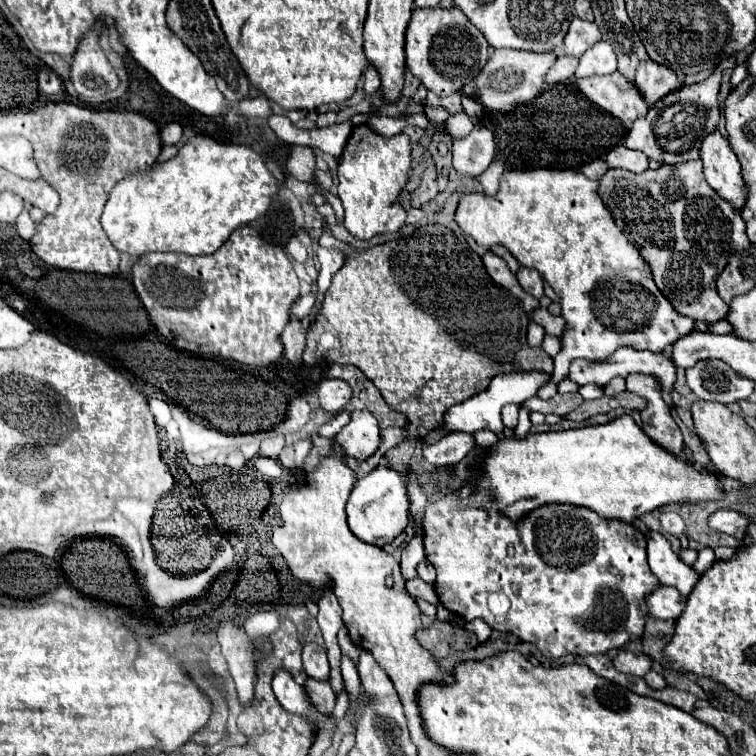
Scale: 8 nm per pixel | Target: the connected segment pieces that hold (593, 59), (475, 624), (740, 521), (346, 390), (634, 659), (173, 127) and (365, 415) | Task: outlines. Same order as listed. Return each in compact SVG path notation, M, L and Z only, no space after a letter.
M597 42L591 46L581 58L575 72L575 78L589 78L589 76L603 76L617 70L617 56L607 42Z
M475 618L471 622L465 622L465 628L469 632L473 632L479 642L485 642L489 638L489 634L491 634L491 626L485 620L481 620L481 618Z
M717 510L709 516L709 528L717 532L725 532L735 536L739 542L745 536L745 530L749 526L749 518L735 510Z
M327 378L319 386L319 402L327 412L341 412L351 398L351 388L347 382L337 378Z
M621 648L619 654L613 658L613 664L615 664L615 668L619 672L645 676L651 670L651 666L653 666L653 658L643 654L643 652L631 652L627 648Z
M175 122L175 124L167 124L163 130L161 130L161 138L163 138L163 144L177 144L181 140L181 132L183 128Z
M365 410L351 412L351 422L339 434L335 434L333 440L347 456L365 460L379 446L379 426L375 416Z

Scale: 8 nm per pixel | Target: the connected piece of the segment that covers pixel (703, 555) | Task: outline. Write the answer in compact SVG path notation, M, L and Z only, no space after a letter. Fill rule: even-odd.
M703 548L701 552L699 552L699 558L697 558L697 562L693 564L693 568L699 572L699 574L703 574L711 564L715 562L715 556L713 556L713 548Z

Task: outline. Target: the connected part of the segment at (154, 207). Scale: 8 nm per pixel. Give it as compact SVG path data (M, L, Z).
M196 134L179 150L179 154L175 158L171 158L169 162L163 162L163 164L155 164L155 168L151 168L149 172L145 174L137 174L135 178L129 176L125 180L121 180L109 194L109 200L105 204L105 210L103 210L103 216L101 216L101 224L103 224L103 230L107 234L107 238L115 244L115 248L119 252L127 252L127 254L133 254L133 256L143 256L143 254L149 254L149 252L183 252L183 254L213 254L239 226L245 226L257 218L263 218L271 206L271 200L273 196L279 192L279 182L275 180L275 176L269 172L267 164L265 164L265 158L261 154L257 154L250 146L241 143L224 142L214 139L205 134Z

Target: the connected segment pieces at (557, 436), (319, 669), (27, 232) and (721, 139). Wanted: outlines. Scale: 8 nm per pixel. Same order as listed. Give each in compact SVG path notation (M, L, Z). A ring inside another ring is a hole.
M623 414L601 426L529 434L529 438L525 440L507 438L505 442L497 442L493 448L489 448L489 456L481 470L479 490L475 494L475 500L471 502L475 506L479 502L481 506L481 502L489 502L485 498L495 494L499 510L511 520L513 518L519 520L523 514L543 504L569 502L569 504L591 508L603 518L633 522L635 518L667 504L691 506L701 502L719 502L725 498L725 492L719 484L721 484L721 476L713 466L699 470L695 468L693 462L673 456L669 450L663 450L659 444L651 442L651 438L647 438L647 434L635 424L635 420L629 414Z
M303 644L303 666L305 666L305 672L317 680L329 678L327 652L317 644Z
M23 210L21 214L19 214L19 218L17 218L17 232L19 232L19 236L23 238L23 240L29 240L33 234L35 234L35 224L33 224L33 220L29 218L29 212L27 210Z
M717 130L707 134L701 142L699 156L705 166L705 178L713 190L719 192L721 198L729 200L735 210L739 212L745 202L745 184L741 178L741 166L731 150L725 136L721 136Z

